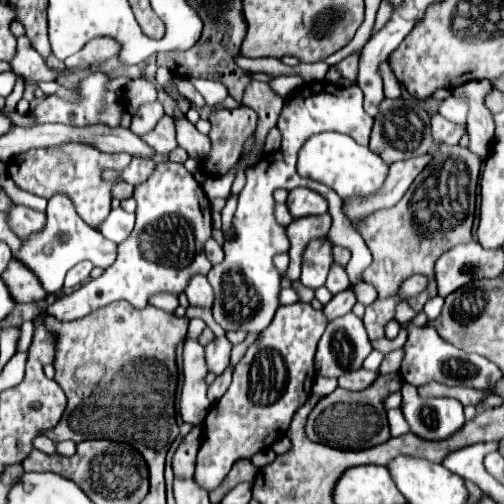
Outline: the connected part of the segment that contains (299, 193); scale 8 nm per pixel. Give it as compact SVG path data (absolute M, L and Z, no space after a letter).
M292 189L288 193L286 207L294 219L308 215L322 215L328 211L326 199L312 189Z

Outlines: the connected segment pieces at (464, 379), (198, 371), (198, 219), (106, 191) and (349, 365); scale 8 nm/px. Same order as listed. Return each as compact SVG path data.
M408 323L406 331L408 331L408 339L404 343L404 359L400 365L400 377L402 381L414 387L426 385L430 381L438 381L444 385L464 385L464 387L484 389L484 387L492 387L502 377L502 371L490 359L484 359L482 355L460 351L452 343L444 341L436 333L436 329L430 325L416 327Z
M192 319L190 329L188 329L188 339L184 343L184 385L182 385L182 395L180 395L180 417L186 423L200 425L204 423L210 401L206 397L208 385L206 385L206 359L204 359L204 347L196 341L200 331L204 329L204 321Z
M156 163L152 175L134 187L136 227L116 249L116 261L104 269L98 279L90 279L70 295L58 297L48 305L48 313L60 321L74 321L106 307L112 301L126 299L136 309L148 305L148 297L158 291L184 293L194 275L206 275L210 261L204 255L204 243L212 233L210 201L200 183L180 163Z
M68 143L52 149L30 149L28 153L14 157L8 165L8 175L12 181L34 195L40 195L44 199L50 199L56 193L64 193L70 197L76 213L90 225L96 227L104 217L110 213L110 183L102 181L102 171L106 167L110 169L124 169L130 163L128 153L100 153L98 149L92 149L88 145L80 143Z
M346 313L328 323L318 343L316 371L324 377L340 377L344 371L360 369L370 351L372 345L362 319L354 313Z

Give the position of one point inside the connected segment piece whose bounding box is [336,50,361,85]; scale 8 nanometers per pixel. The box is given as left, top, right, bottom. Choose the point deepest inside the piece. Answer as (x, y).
(348, 67)

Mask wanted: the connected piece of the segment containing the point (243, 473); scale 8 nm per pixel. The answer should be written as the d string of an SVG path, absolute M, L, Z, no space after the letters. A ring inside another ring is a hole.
M240 459L240 461L236 461L234 467L230 469L230 473L226 475L226 479L220 483L220 487L216 487L214 491L210 491L210 501L212 501L212 503L222 501L222 497L224 497L232 487L236 487L238 483L242 483L242 481L254 481L256 473L258 473L258 469L252 465L250 459Z

